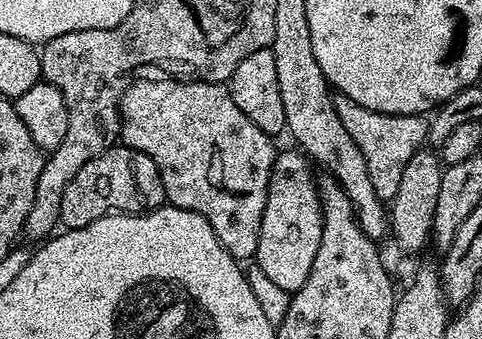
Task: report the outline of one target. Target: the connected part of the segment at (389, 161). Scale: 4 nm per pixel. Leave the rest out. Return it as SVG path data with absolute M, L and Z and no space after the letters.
M337 93L332 103L338 112L338 120L350 132L350 140L362 148L362 156L366 156L366 168L370 172L370 180L374 184L374 192L385 200L391 200L394 192L398 192L398 184L402 181L402 172L410 156L418 152L428 137L427 117L419 114L383 114L370 108L362 108L362 104L354 104L350 96Z

